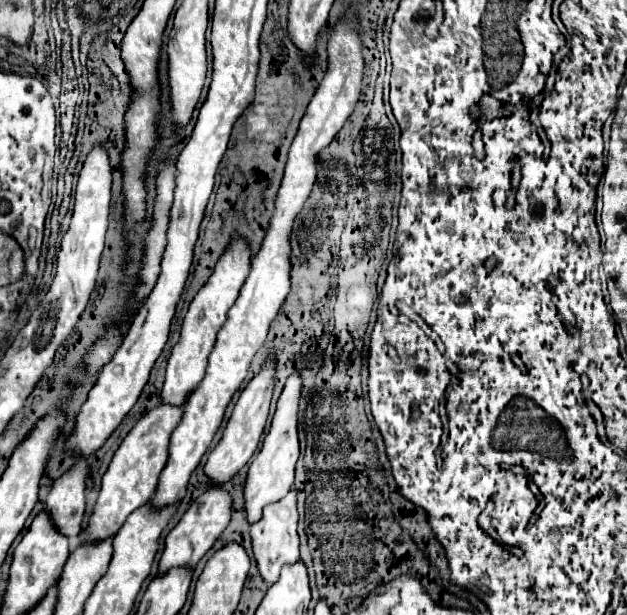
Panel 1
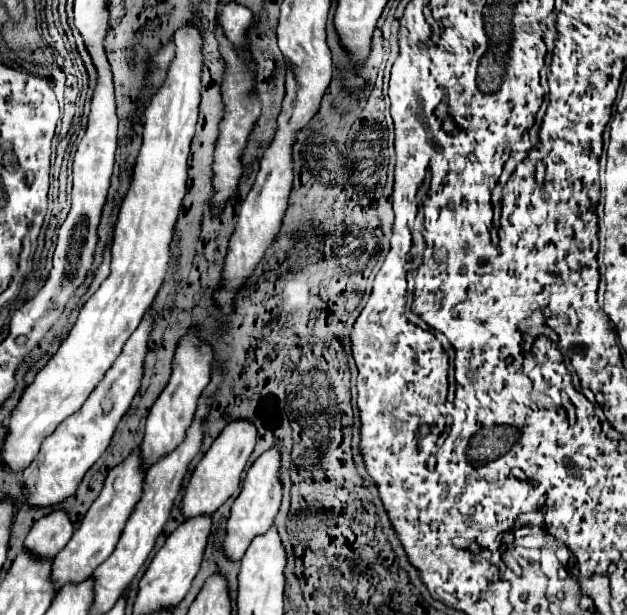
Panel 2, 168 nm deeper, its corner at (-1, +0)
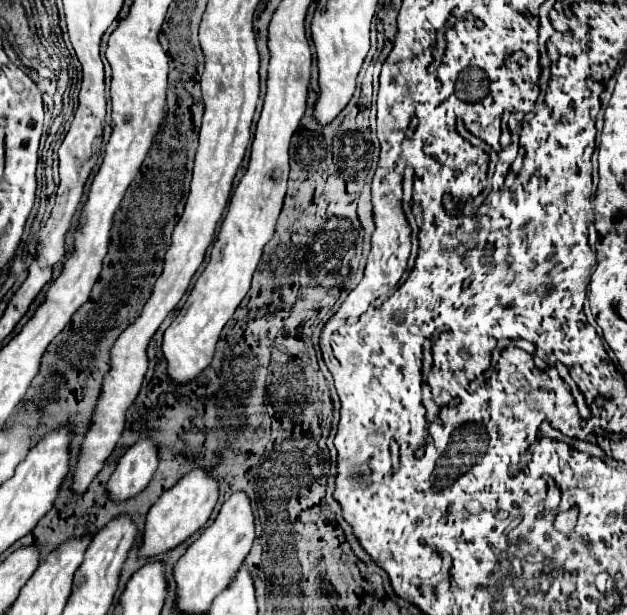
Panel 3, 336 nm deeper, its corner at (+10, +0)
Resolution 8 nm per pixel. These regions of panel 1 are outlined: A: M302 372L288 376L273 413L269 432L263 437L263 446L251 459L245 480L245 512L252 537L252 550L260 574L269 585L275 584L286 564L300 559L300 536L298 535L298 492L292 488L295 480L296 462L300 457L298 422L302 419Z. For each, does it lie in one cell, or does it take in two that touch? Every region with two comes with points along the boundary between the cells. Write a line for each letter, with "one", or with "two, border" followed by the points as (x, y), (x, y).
A: two, border (292, 488), (281, 498), (269, 503), (262, 510), (261, 516), (250, 524)

